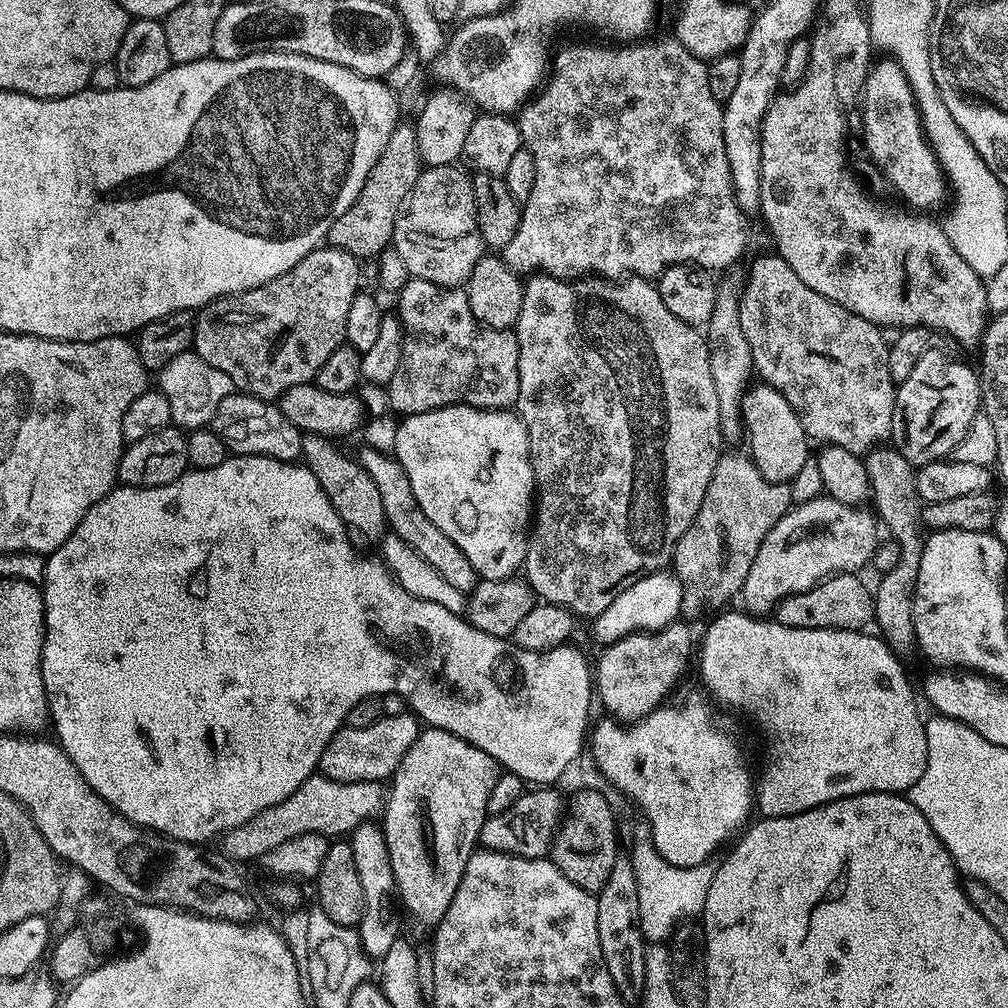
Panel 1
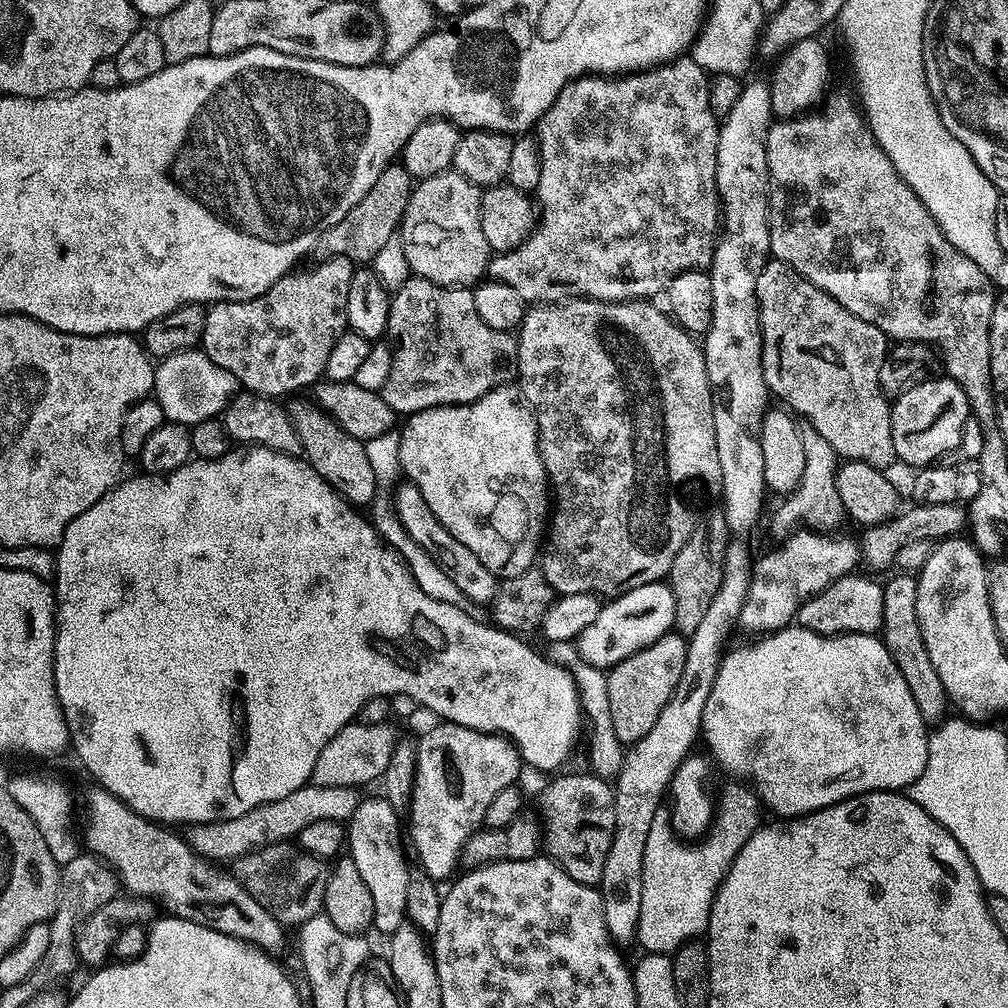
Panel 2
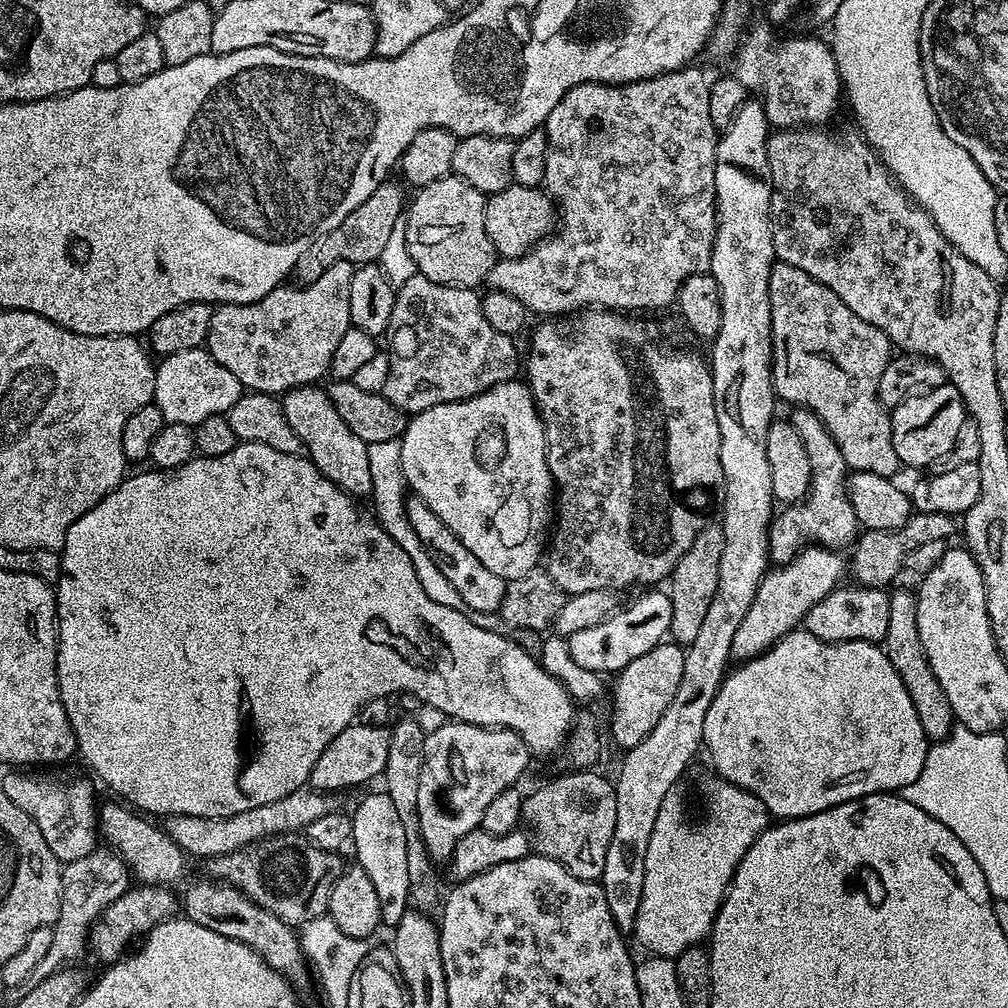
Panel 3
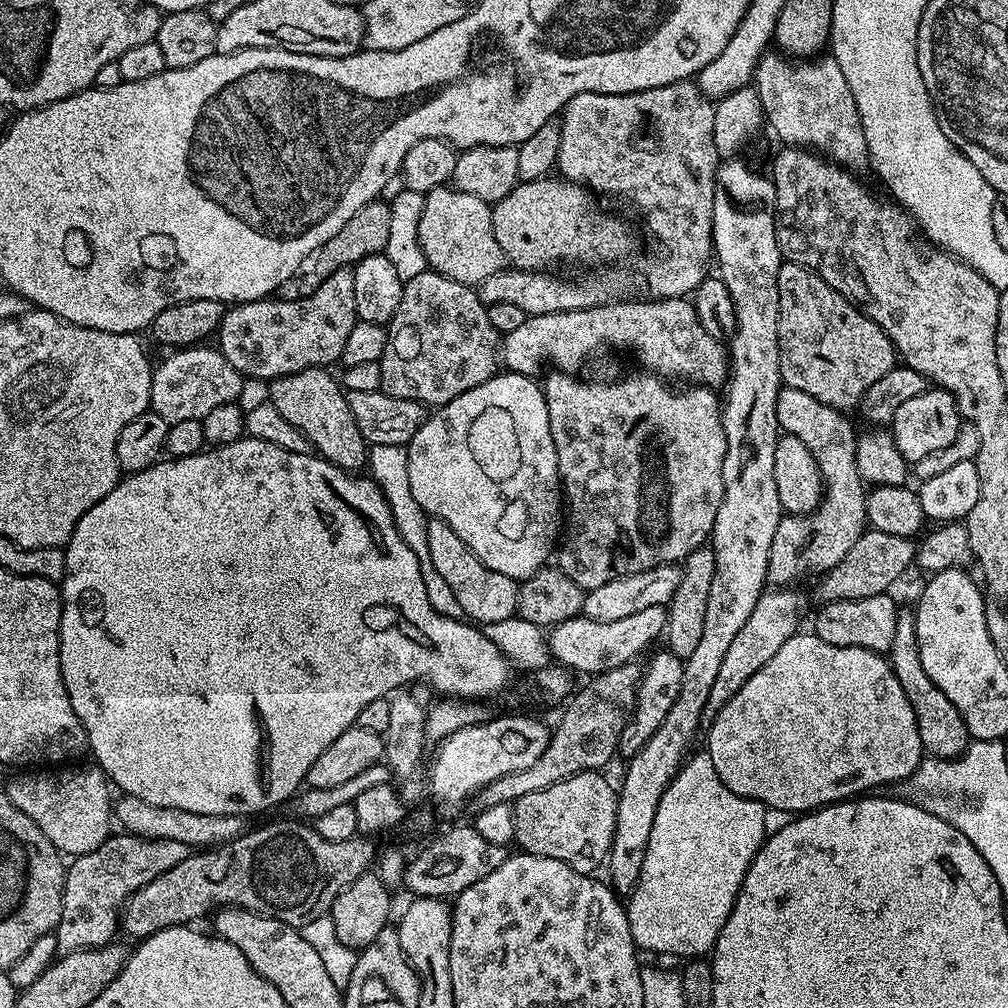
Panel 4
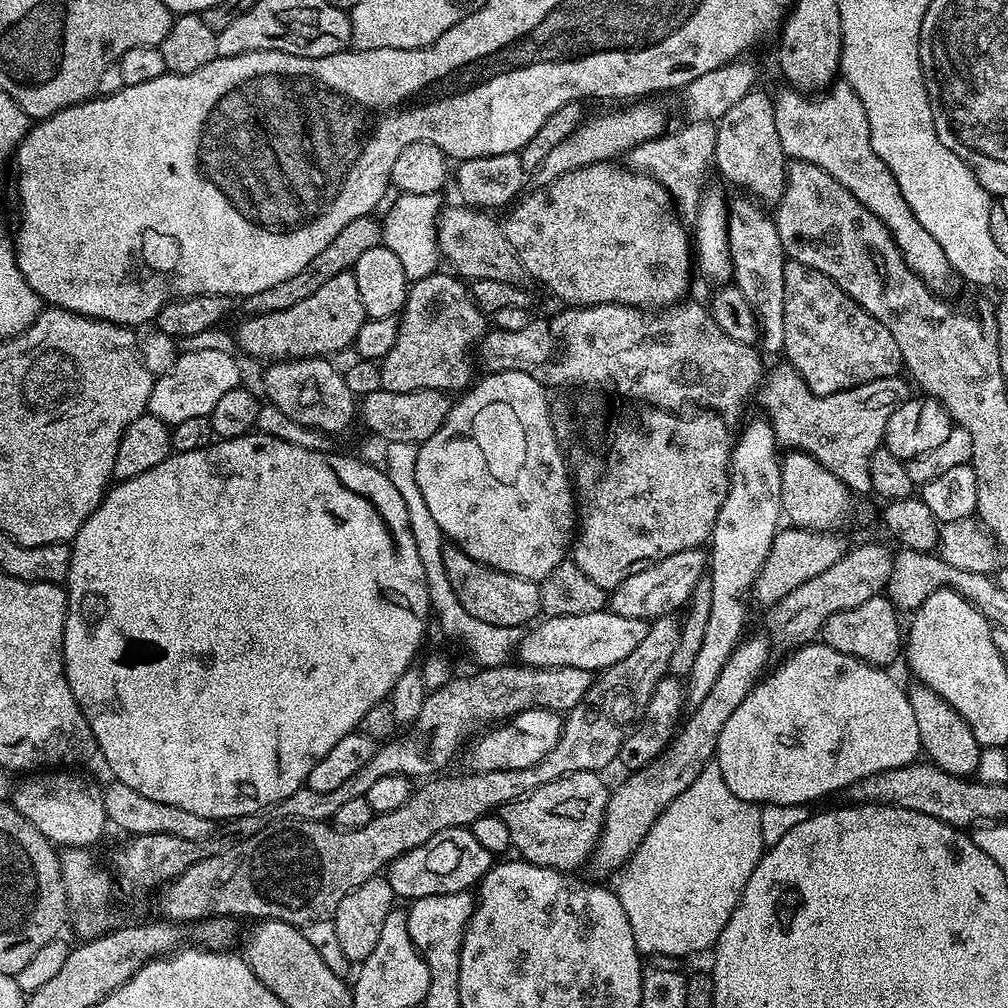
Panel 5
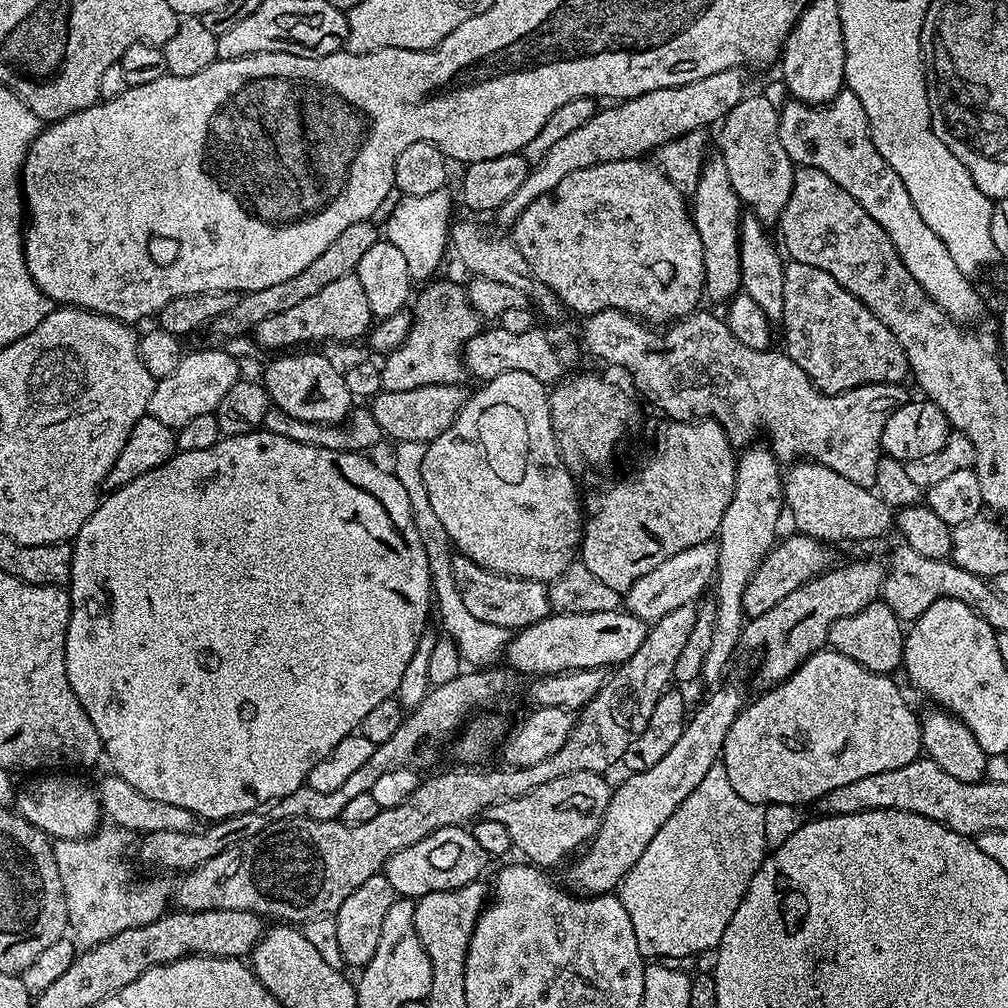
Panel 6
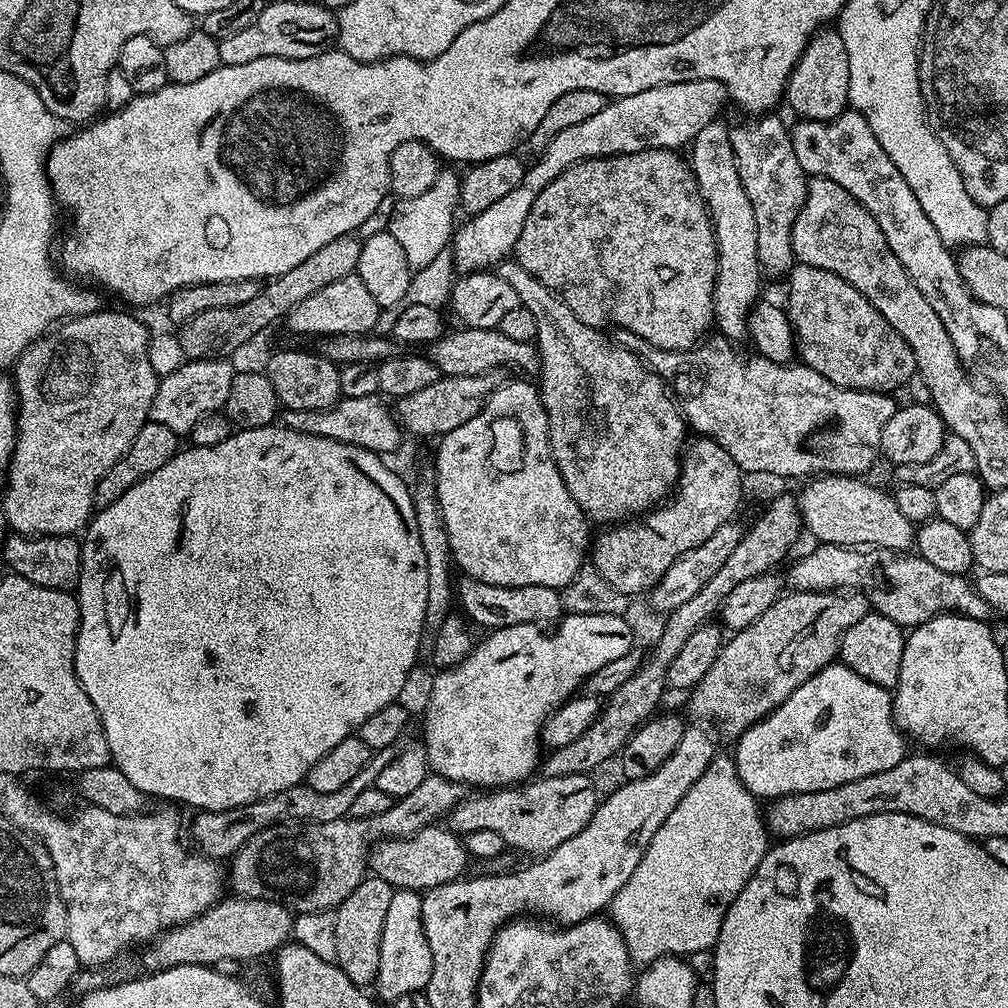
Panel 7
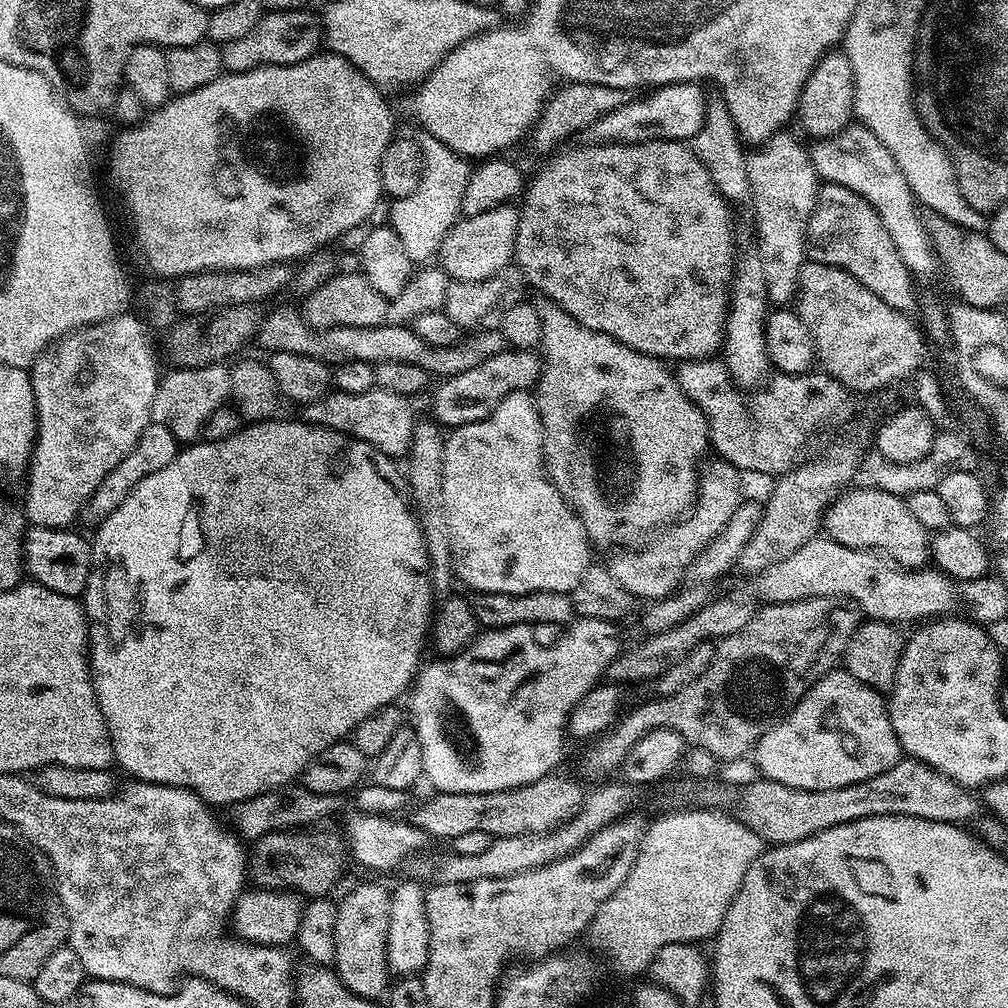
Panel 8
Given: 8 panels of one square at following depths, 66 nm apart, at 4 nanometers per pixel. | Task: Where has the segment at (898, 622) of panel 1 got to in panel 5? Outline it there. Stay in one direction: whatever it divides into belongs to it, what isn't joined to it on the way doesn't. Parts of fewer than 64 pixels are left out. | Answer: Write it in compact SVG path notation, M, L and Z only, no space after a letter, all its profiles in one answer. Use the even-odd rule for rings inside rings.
M912 682L912 685L907 685L906 691L910 710L914 710L923 755L944 772L965 778L971 777L979 769L982 745L974 738L966 718L962 718L962 714L958 714L958 710L954 710L954 706L950 706L950 702L942 698L942 694L930 690L930 686Z

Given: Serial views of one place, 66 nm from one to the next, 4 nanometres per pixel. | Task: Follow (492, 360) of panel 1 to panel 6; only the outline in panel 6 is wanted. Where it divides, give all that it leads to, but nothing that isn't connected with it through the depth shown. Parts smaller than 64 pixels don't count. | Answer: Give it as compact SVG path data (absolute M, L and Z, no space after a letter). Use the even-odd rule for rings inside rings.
M452 280L428 282L424 288L424 316L417 315L412 322L412 329L408 337L393 352L383 357L380 369L382 370L382 389L386 392L394 390L418 390L418 386L438 386L439 384L460 384L466 376L464 366L464 344L474 338L476 332L481 331L482 317L468 304L468 294Z

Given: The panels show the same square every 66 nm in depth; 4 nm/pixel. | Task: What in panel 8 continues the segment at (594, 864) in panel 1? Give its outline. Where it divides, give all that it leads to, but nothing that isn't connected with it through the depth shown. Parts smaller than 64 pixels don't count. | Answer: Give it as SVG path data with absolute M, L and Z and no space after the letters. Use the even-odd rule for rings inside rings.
M560 775L544 776L538 782L507 788L501 792L486 794L436 792L421 808L411 809L413 812L412 816L410 815L410 823L430 838L436 839L437 836L444 842L451 842L454 838L473 830L482 830L493 838L549 832L576 815L586 795L585 789L580 789L576 781Z

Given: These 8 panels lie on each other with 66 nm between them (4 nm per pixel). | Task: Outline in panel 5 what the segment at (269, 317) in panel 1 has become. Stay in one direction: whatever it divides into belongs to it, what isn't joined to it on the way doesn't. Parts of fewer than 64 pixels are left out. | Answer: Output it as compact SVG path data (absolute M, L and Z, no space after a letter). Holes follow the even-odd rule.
M355 271L343 272L287 310L274 310L252 314L240 324L236 332L236 344L248 356L263 362L277 360L307 360L324 358L328 352L340 352L353 347L358 330L366 319L362 298L358 295Z

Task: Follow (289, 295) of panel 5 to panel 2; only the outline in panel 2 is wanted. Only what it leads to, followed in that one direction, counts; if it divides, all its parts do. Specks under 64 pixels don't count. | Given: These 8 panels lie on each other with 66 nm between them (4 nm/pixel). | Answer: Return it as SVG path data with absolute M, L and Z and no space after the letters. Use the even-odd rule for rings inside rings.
M403 163L388 164L386 170L378 174L378 182L366 190L364 197L348 211L346 218L342 218L342 222L334 222L334 226L322 234L319 251L324 251L325 257L345 256L357 265L367 265L376 257L378 250L382 250L382 246L386 246L386 242L397 235L413 187L414 178L405 170Z

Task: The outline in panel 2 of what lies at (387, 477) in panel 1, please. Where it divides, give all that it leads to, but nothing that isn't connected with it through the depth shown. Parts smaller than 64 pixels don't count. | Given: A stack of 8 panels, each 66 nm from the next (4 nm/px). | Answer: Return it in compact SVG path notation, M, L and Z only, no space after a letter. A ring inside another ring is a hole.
M400 482L395 485L394 490L396 492L391 493L392 509L396 512L398 522L406 528L406 534L410 534L410 538L414 538L414 542L418 542L418 546L422 546L422 550L426 550L426 554L430 554L430 558L438 562L446 578L450 578L450 582L454 582L454 586L458 586L458 590L462 590L462 594L466 594L466 598L470 598L473 605L487 605L496 593L498 578L490 574L490 570L486 570L486 566L478 562L474 553L467 546L462 546L462 542L458 542L458 538L454 538L454 534L450 534L450 530L446 530L442 522L438 522L438 518L434 518L418 486L411 482Z

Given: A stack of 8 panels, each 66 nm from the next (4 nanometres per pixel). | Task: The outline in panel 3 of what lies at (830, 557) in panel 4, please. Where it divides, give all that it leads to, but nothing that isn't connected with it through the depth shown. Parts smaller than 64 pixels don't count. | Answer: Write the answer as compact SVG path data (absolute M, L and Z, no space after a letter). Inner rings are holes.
M797 407L790 422L794 430L802 438L806 446L806 454L810 458L810 474L812 481L808 487L808 494L802 501L805 508L804 516L780 516L773 519L768 529L768 559L773 565L783 566L796 557L801 546L819 546L833 550L844 548L857 539L858 529L861 527L854 514L854 506L850 506L848 485L846 483L850 469L831 434L813 412L807 408Z

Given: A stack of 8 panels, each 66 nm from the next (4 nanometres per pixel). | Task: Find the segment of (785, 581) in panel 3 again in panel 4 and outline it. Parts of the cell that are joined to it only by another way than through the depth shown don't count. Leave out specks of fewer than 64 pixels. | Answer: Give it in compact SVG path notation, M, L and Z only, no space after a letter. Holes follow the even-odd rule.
M780 586L775 590L766 590L758 598L750 618L746 618L742 630L738 630L734 642L726 649L726 659L718 669L718 678L710 690L710 698L706 698L705 721L712 721L722 706L726 706L726 702L730 702L730 698L734 698L734 694L738 694L738 690L742 690L742 686L746 686L746 682L750 682L750 678L754 678L754 674L758 674L758 670L762 670L762 666L774 658L774 654L778 654L782 642L797 635L799 628L796 627L800 624L800 615L808 600L796 590L792 586Z

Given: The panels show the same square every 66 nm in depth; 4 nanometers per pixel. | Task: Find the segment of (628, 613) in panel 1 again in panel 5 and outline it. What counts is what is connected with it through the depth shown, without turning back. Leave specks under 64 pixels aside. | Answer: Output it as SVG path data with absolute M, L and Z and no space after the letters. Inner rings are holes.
M609 610L577 616L550 616L527 629L522 638L520 656L523 663L538 668L582 666L595 673L622 662L622 658L646 638L648 626L648 620L620 617Z

